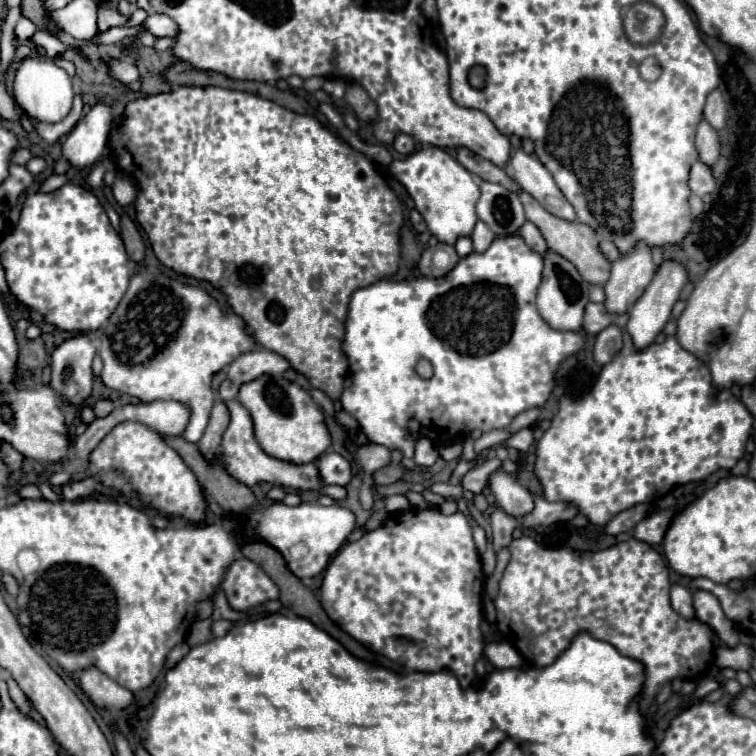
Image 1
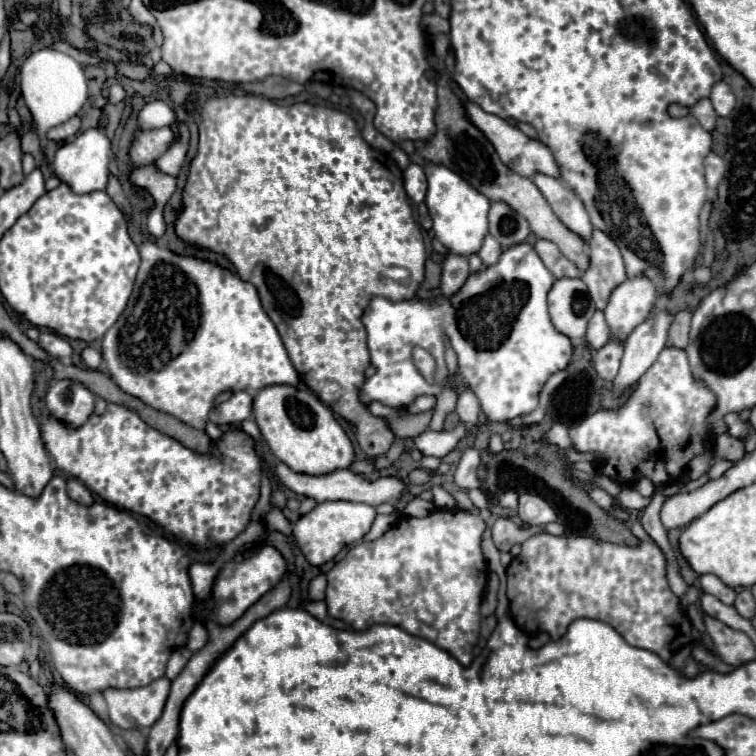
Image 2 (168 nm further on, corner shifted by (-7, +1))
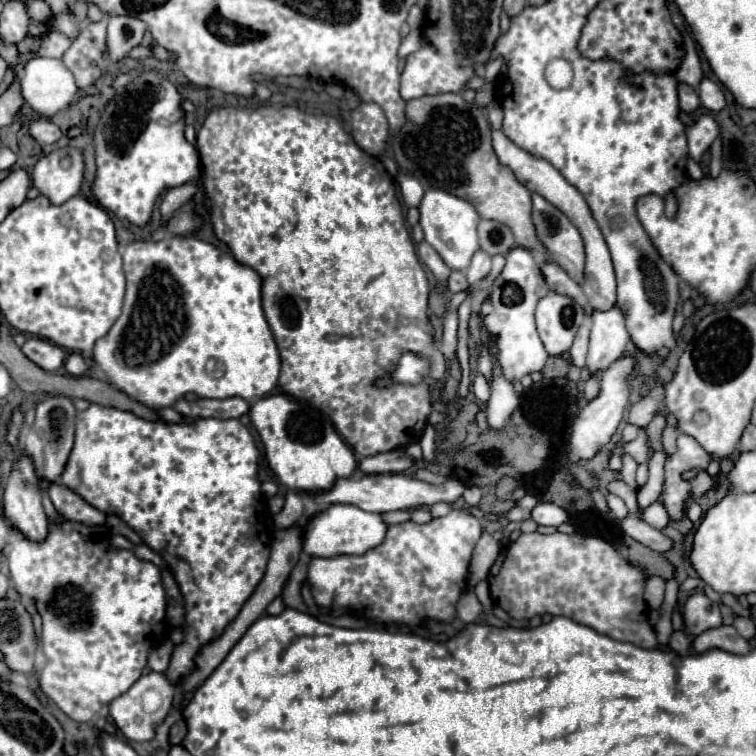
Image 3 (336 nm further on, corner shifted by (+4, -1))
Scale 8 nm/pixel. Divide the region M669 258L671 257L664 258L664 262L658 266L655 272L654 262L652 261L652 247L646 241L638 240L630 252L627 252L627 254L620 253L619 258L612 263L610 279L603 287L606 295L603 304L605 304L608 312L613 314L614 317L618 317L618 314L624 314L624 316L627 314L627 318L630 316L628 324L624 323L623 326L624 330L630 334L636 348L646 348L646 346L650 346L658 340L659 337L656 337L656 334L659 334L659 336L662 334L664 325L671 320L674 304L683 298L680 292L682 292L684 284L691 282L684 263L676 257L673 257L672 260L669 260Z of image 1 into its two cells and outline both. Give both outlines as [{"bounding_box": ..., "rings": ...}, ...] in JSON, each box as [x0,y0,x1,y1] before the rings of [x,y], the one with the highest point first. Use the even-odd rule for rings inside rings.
[{"bounding_box":[603,240,654,317],"rings":[[[638,240],[630,252],[619,255],[612,263],[610,279],[603,289],[606,309],[614,317],[628,314],[654,277],[652,247]]]},{"bounding_box":[623,257,691,348],"rings":[[[671,257],[664,258],[664,262],[658,266],[654,277],[642,293],[642,296],[629,309],[627,318],[630,316],[630,320],[628,320],[628,324],[623,324],[624,330],[628,331],[636,348],[646,348],[646,346],[650,346],[650,344],[658,340],[659,337],[656,337],[656,334],[659,334],[659,336],[662,334],[664,325],[671,320],[674,304],[683,298],[680,292],[682,292],[684,284],[691,282],[684,263],[676,257],[673,257],[672,260],[669,260],[669,258]]]}]

